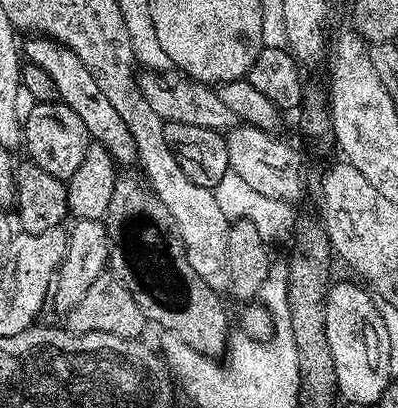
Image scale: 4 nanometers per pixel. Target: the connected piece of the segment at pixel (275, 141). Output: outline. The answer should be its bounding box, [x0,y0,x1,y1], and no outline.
[226,123,303,203]

